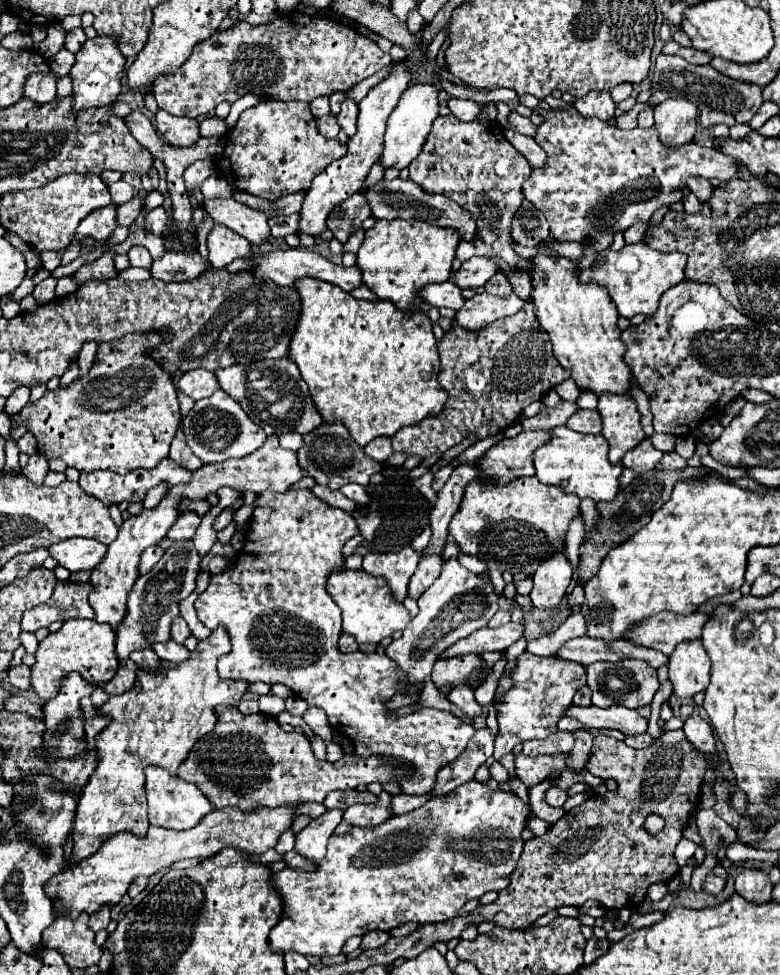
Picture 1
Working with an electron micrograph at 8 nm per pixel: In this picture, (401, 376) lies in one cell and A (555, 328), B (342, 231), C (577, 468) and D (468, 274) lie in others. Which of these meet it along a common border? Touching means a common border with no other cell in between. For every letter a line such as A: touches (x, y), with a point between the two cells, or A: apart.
A: apart
B: apart
C: apart
D: apart

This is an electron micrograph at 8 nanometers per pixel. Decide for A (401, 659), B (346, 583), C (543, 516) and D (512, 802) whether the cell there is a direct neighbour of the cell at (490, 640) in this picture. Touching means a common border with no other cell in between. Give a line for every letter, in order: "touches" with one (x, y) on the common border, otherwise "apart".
A: touches (460, 639)
B: apart
C: apart
D: apart

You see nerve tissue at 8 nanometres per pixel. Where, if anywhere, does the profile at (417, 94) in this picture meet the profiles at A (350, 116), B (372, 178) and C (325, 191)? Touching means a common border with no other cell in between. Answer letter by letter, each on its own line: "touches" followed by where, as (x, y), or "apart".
A: apart
B: touches (381, 164)
C: touches (388, 119)

